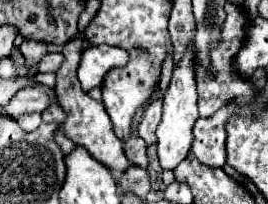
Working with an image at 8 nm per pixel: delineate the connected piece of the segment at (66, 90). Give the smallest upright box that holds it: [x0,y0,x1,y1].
[54,37,128,173]

